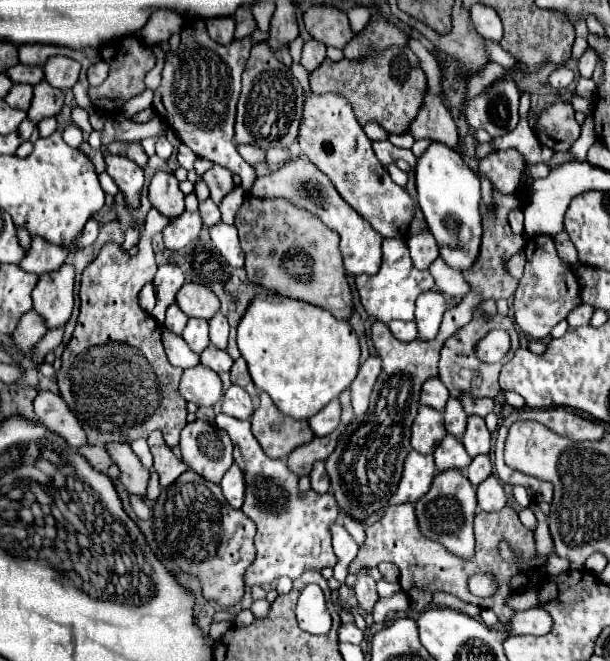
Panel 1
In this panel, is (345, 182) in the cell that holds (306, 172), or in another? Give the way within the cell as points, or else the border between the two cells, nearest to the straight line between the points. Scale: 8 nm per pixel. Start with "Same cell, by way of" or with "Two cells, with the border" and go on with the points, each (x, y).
Two cells, with the border (304, 157), (317, 165), (320, 172), (329, 176), (330, 182), (334, 183), (334, 188), (337, 188), (339, 195), (361, 217), (369, 221), (374, 229)

